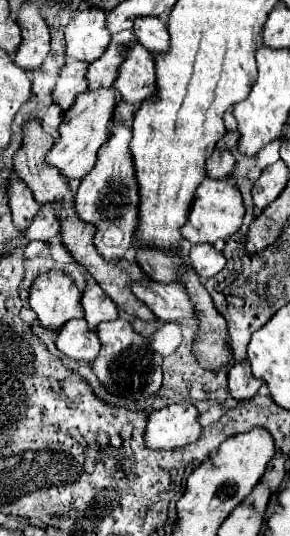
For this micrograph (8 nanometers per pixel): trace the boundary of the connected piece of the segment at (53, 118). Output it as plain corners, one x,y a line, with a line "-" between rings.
52,103
52,105
48,107
48,111
44,113
44,117
42,117
42,123
58,129
60,123
62,123
62,117
64,117
64,109
56,109
56,103

